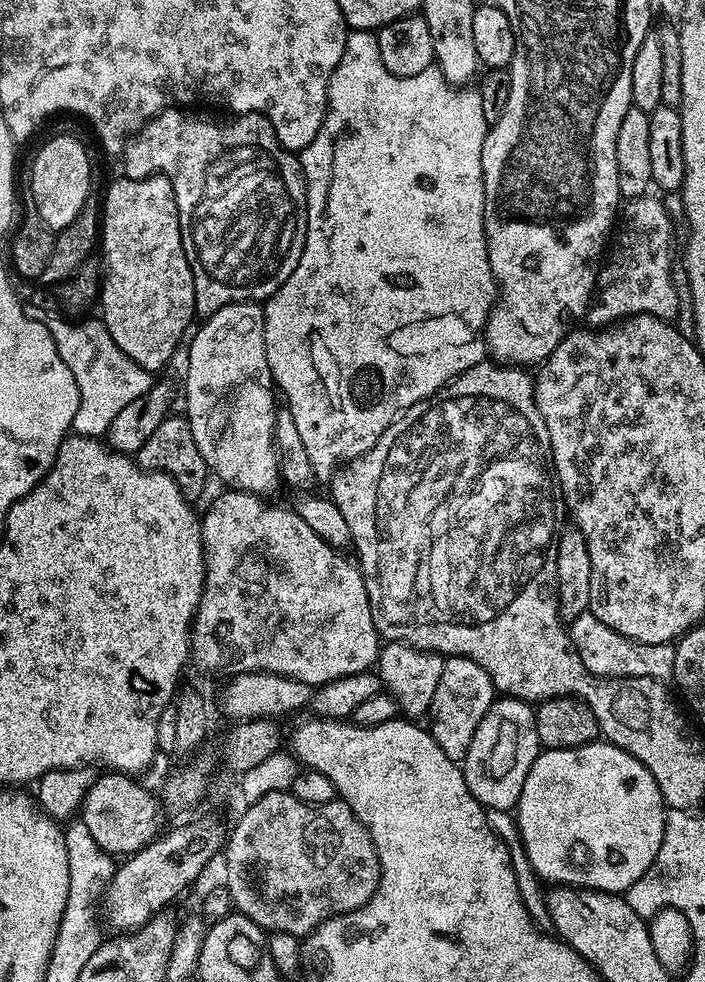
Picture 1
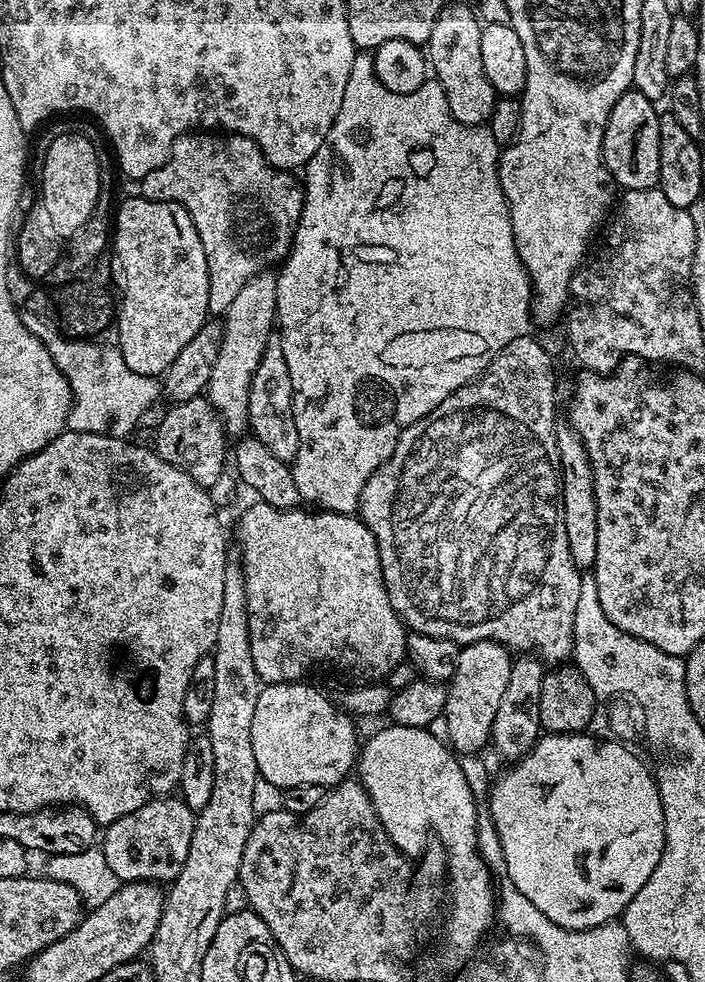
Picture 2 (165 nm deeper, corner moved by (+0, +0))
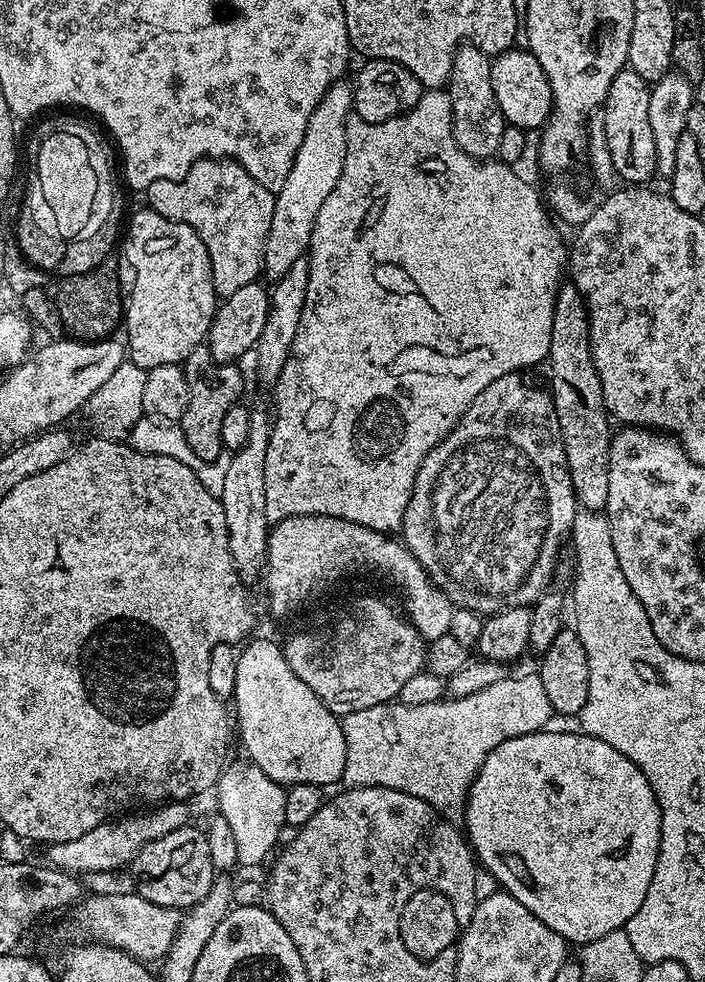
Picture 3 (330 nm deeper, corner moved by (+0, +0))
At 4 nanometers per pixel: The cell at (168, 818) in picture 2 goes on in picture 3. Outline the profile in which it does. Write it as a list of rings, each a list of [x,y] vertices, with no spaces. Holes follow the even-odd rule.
[[[185,826],[178,830],[170,830],[170,834],[162,834],[162,838],[154,838],[138,850],[132,859],[130,871],[135,891],[142,898],[154,902],[158,906],[170,906],[187,910],[206,898],[214,879],[211,864],[208,833],[203,827]]]

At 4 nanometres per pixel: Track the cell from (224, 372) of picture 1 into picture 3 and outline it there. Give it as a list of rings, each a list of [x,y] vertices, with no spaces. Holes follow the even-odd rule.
[[[344,83],[332,84],[330,90],[326,90],[322,102],[318,102],[314,114],[310,114],[302,146],[298,146],[298,154],[294,154],[294,166],[290,166],[290,174],[286,174],[282,190],[274,194],[274,214],[270,218],[270,230],[264,243],[262,276],[265,281],[281,280],[294,262],[305,257],[308,243],[314,234],[318,210],[322,210],[322,202],[326,202],[326,197],[330,195],[330,190],[334,190],[342,174],[346,158],[346,126],[353,111],[352,84]]]

